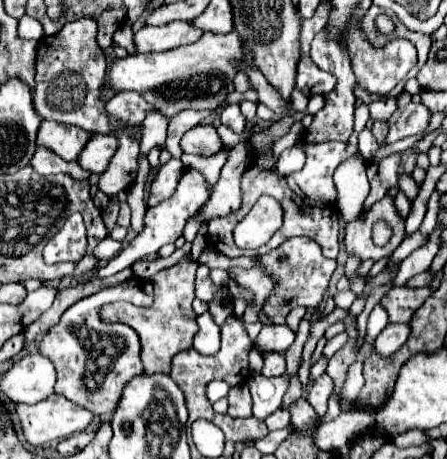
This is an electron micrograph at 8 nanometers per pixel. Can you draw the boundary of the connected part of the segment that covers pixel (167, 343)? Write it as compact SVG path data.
M185 258L177 266L161 270L157 272L155 278L151 278L155 286L155 300L151 306L143 308L143 306L133 306L129 302L113 302L113 304L101 306L99 310L99 318L105 324L123 322L135 328L135 332L139 332L139 338L143 344L141 360L147 374L169 374L173 356L193 346L193 338L199 330L195 320L197 314L191 308L191 302L195 298L195 272L197 272L197 262L191 262L189 258Z

